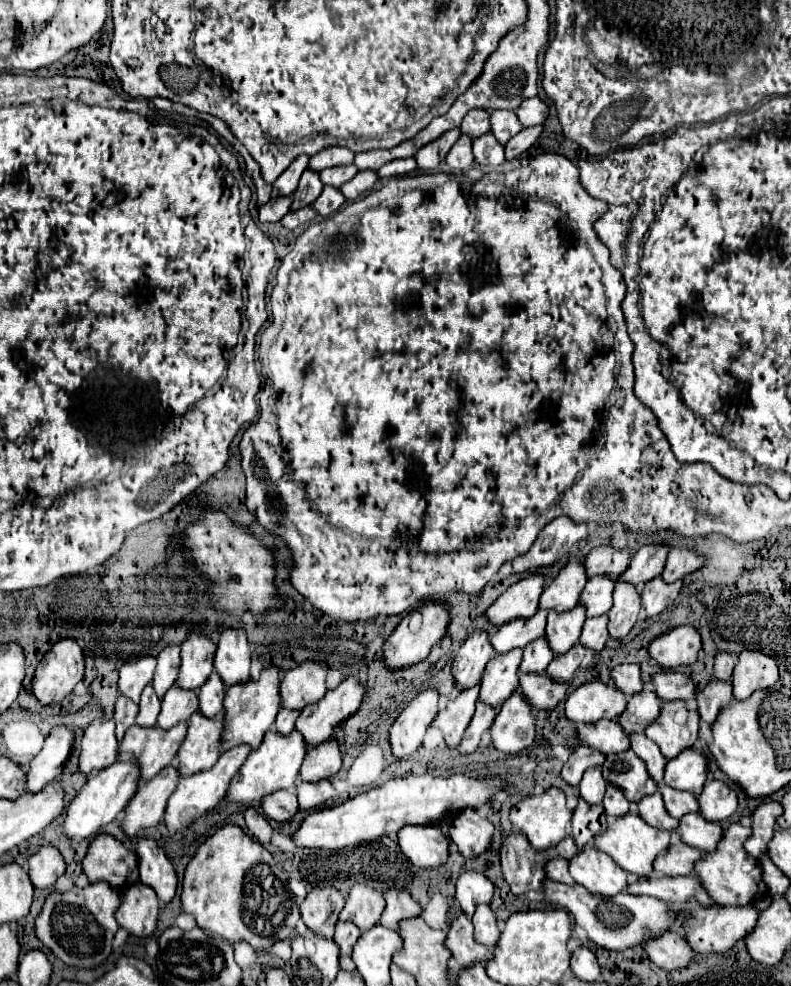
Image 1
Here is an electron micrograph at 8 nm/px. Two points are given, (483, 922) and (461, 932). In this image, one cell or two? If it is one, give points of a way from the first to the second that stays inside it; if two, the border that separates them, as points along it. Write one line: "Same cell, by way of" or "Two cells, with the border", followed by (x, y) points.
Two cells, with the border (472, 918), (474, 940), (492, 949)

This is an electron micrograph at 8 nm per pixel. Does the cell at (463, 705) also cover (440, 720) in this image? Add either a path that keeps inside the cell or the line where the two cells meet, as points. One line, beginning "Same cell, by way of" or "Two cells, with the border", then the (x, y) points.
Same cell, by way of (452, 713)

